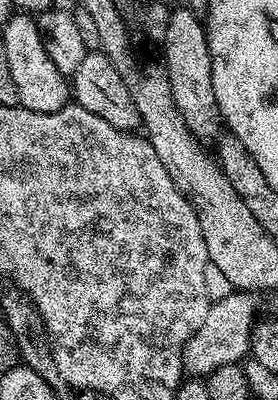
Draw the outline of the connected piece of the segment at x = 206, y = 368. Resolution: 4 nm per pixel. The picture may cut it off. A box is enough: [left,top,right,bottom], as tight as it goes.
[183,291,257,377]

